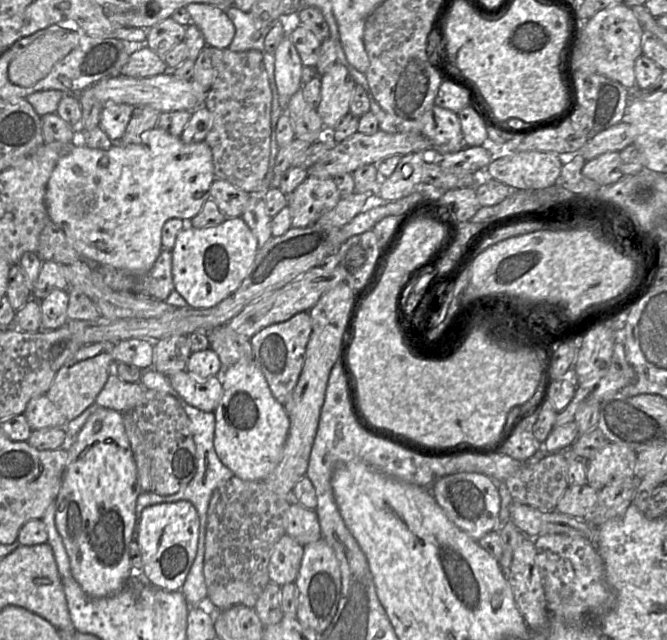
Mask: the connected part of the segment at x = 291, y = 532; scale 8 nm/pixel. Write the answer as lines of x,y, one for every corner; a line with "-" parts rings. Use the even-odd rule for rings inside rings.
292,502
284,515
285,532
301,545
322,539
321,528
315,510

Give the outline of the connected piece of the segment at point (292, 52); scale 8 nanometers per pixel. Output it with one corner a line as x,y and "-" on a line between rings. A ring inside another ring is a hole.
285,36
273,52
275,56
275,82
279,93
279,105
286,112
291,97
302,88
301,58
288,36

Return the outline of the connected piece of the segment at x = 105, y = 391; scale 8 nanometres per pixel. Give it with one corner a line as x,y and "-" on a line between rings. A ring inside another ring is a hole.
111,372
95,403
99,407
121,413
132,412
142,401
144,392
145,388
139,382
122,381
114,372

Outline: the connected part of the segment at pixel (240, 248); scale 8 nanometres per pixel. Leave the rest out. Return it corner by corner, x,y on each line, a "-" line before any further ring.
241,217
226,218
221,224
208,228
185,225
178,233
172,255
174,290
193,308
210,308
233,294
251,271
258,252
257,239

